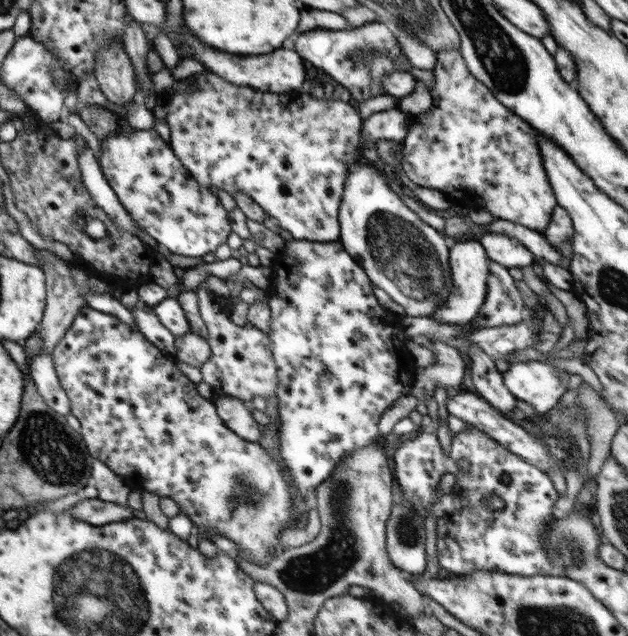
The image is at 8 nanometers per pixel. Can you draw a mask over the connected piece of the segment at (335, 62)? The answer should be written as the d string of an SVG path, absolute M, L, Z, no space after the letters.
M381 21L366 22L347 30L308 30L297 38L295 51L347 88L359 103L388 94L382 85L382 78L392 72L405 71L411 65L410 60L403 54L395 33Z

